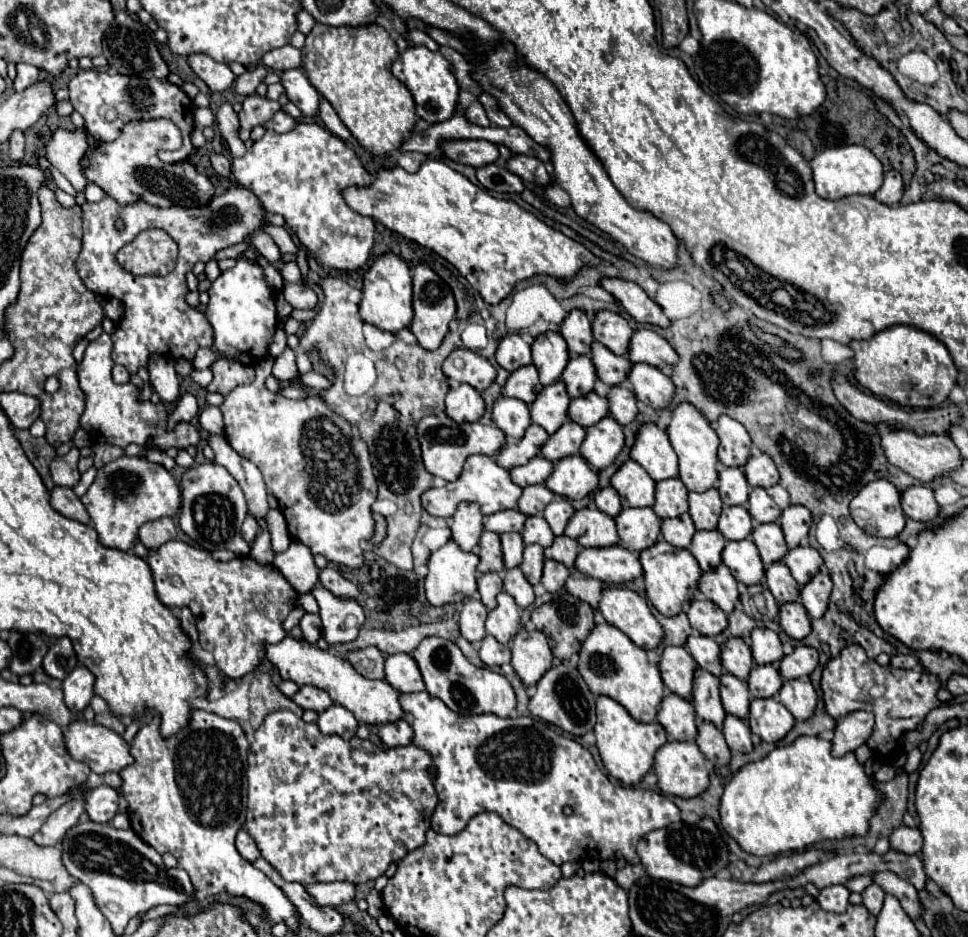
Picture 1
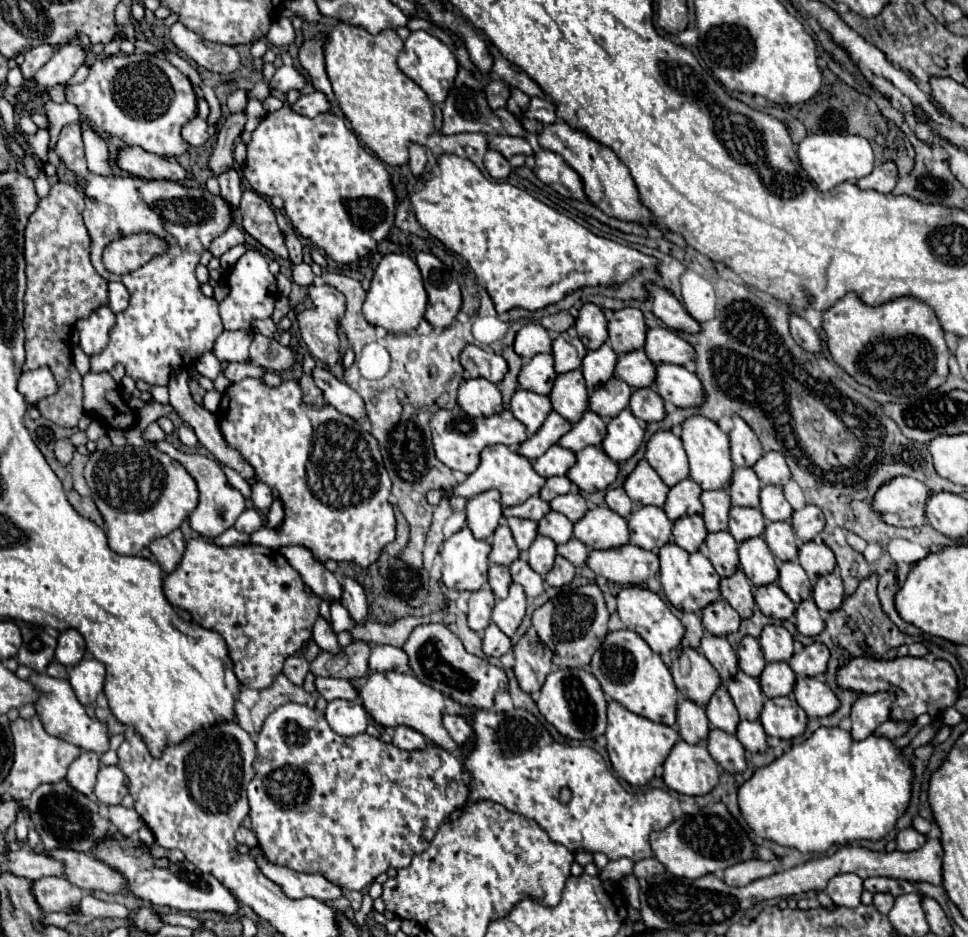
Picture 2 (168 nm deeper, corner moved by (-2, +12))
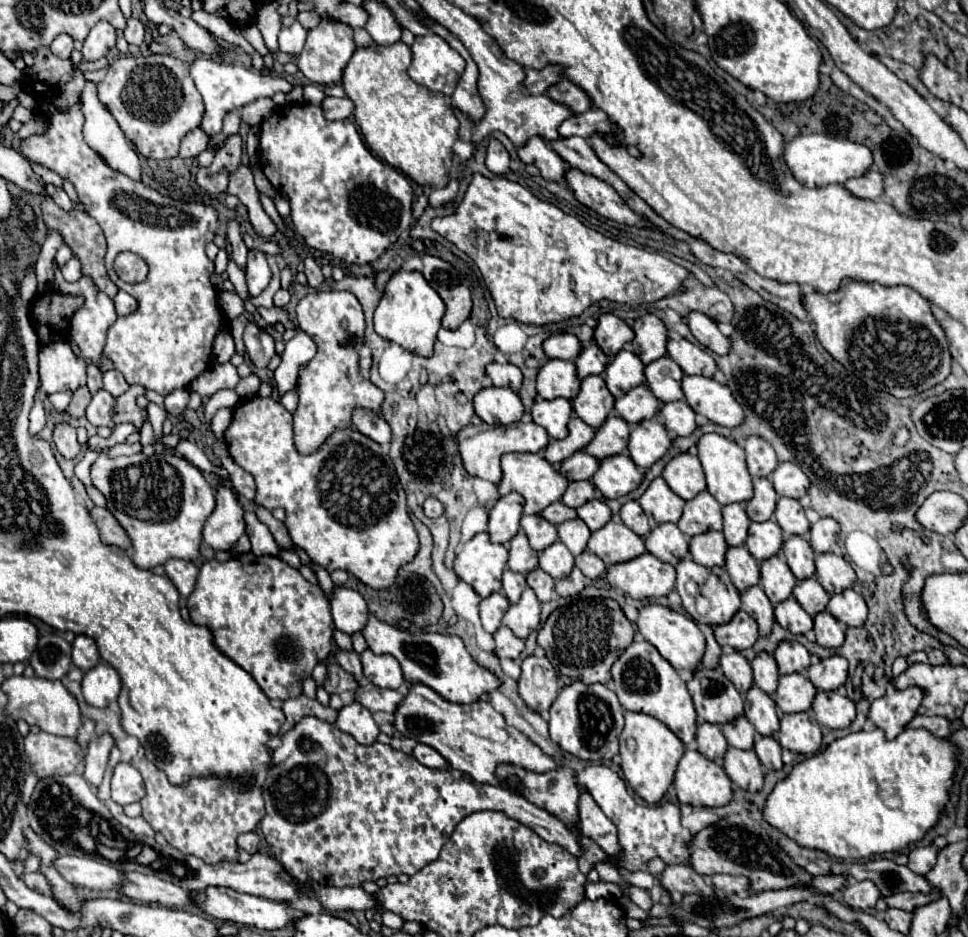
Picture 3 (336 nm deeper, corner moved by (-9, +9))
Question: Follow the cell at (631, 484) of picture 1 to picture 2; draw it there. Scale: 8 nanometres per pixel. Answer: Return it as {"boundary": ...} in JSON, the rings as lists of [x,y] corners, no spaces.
{"boundary":[[[642,460],[636,466],[636,470],[628,476],[624,490],[634,502],[634,508],[642,508],[642,506],[664,508],[668,496],[668,486],[660,480],[660,476],[646,460]]]}

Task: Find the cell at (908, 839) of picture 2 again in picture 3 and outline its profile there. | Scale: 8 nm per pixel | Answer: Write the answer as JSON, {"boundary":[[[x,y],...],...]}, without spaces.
{"boundary":[[[933,845],[929,847],[915,847],[909,853],[909,863],[907,867],[919,875],[925,875],[933,865],[935,865],[935,857],[937,857],[937,849]]]}

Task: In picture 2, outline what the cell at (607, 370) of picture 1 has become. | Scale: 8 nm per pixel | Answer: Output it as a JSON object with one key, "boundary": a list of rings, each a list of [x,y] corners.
{"boundary":[[[634,350],[618,358],[616,376],[632,388],[648,388],[656,380],[656,364],[648,360],[644,350]]]}

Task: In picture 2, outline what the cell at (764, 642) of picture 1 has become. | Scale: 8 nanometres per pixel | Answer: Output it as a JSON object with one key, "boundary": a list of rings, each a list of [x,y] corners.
{"boundary":[[[770,624],[762,630],[760,646],[768,662],[788,662],[794,654],[794,638],[778,624]]]}

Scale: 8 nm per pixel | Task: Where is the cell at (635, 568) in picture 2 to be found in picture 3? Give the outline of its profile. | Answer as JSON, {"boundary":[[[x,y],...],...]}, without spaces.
{"boundary":[[[643,553],[631,561],[609,565],[605,579],[633,599],[655,599],[675,587],[675,567],[651,553]]]}

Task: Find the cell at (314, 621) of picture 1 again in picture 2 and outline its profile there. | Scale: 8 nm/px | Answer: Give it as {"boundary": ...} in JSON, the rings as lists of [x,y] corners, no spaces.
{"boundary":[[[318,618],[314,624],[314,642],[320,646],[320,650],[324,652],[340,652],[342,646],[338,644],[338,636],[336,632],[330,628],[330,624],[324,618]]]}

